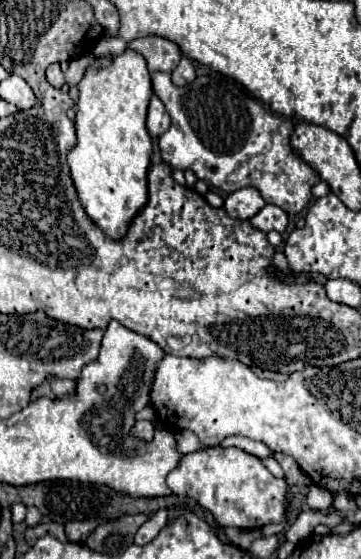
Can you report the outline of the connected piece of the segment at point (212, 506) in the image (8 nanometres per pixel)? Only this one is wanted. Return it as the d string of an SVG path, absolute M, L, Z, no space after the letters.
M213 446L183 456L177 468L169 472L167 486L173 494L193 498L201 508L209 510L221 526L257 530L265 524L277 524L289 518L287 482L275 478L257 456L239 448Z

